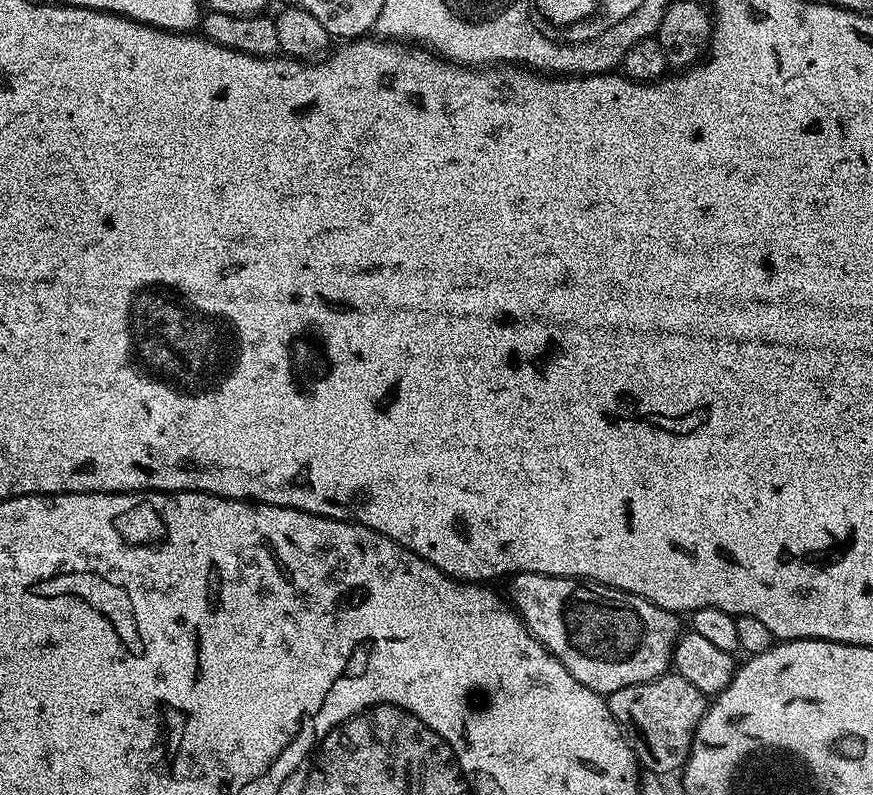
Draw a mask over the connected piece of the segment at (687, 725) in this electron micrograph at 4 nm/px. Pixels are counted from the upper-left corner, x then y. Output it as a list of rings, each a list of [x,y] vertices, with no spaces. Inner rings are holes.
[[[665,674],[634,686],[622,686],[622,690],[607,693],[608,709],[620,724],[632,745],[632,751],[644,772],[654,772],[667,777],[667,772],[679,773],[692,752],[692,740],[696,727],[706,711],[706,697],[691,682],[679,674]]]

